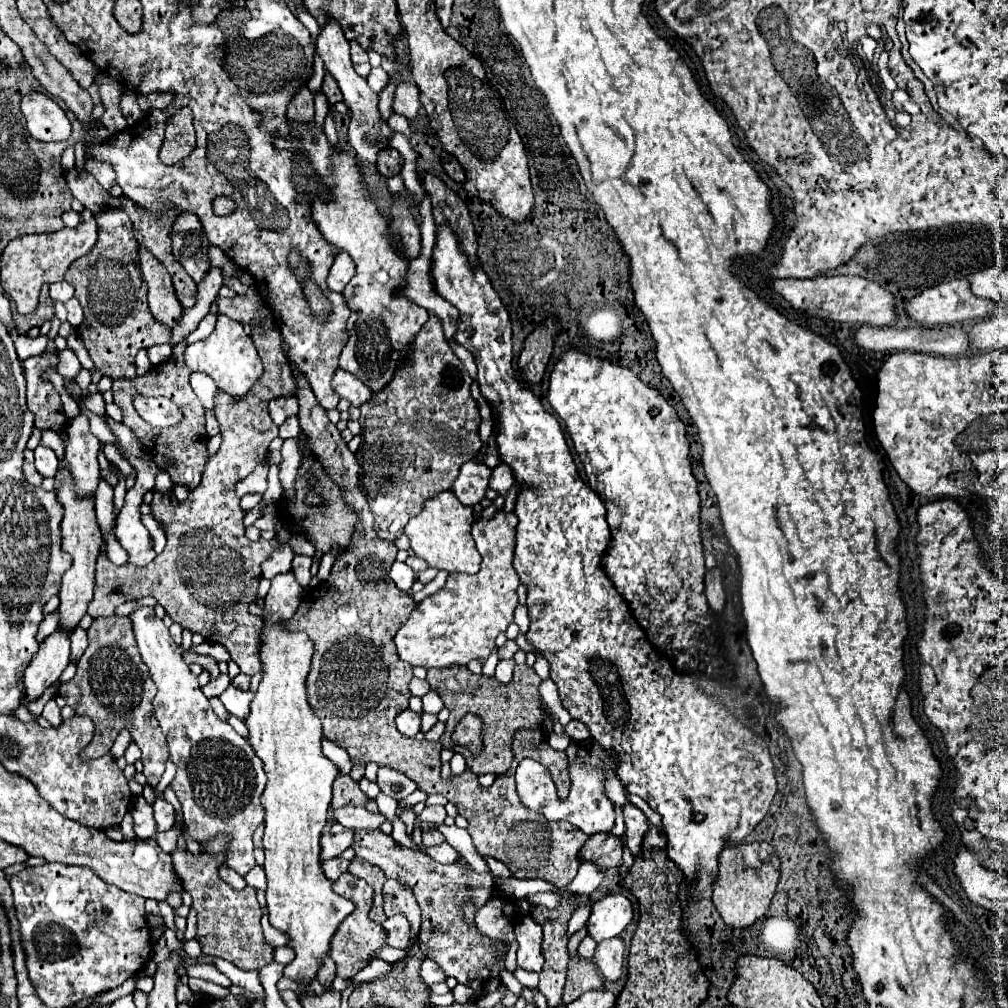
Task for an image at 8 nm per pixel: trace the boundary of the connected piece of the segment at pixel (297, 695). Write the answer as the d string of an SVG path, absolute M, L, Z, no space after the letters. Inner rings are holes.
M293 572L279 574L271 580L271 590L265 596L267 616L261 644L263 680L251 700L251 714L245 724L249 728L249 744L263 760L263 770L267 774L261 804L265 808L263 850L269 922L289 936L287 948L295 952L295 958L285 964L283 976L305 988L317 978L323 958L331 952L333 934L355 910L355 904L333 892L331 880L323 874L319 860L319 840L327 824L331 784L339 770L321 754L321 722L315 718L305 694L313 642L307 634L289 634L275 626L295 614L301 594L303 588L295 582Z

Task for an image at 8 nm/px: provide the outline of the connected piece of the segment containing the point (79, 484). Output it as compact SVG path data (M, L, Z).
M79 412L69 426L69 444L67 444L67 462L75 478L75 492L79 496L93 496L99 484L99 440L89 430L89 418Z

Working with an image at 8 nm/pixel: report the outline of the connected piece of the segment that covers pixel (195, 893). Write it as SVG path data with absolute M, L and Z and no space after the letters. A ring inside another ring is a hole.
M203 858L199 860L201 868L177 870L181 876L183 888L193 898L193 908L197 910L197 942L203 948L203 954L219 956L239 966L241 970L261 970L265 964L273 960L273 948L265 942L261 930L261 906L255 898L255 888L245 888L241 892L227 886L217 876L217 868L221 866L219 858Z

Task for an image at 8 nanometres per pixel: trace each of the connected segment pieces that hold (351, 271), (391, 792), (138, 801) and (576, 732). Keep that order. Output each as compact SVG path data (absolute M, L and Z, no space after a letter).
M339 252L327 278L327 286L335 292L343 292L343 288L349 284L349 280L355 276L355 264L351 262L349 254Z
M379 768L377 784L379 784L383 794L387 794L387 796L391 796L395 800L403 800L411 792L417 790L417 784L411 778L407 778L405 774L401 774L401 772L393 770L393 768Z
M137 796L137 798L133 798L129 812L133 814L133 820L135 820L137 838L141 838L141 840L153 838L157 832L155 830L155 818L153 818L153 806L143 796Z
M571 720L567 726L565 726L565 732L573 738L573 740L589 740L591 738L591 732L587 730L587 726L579 720Z

